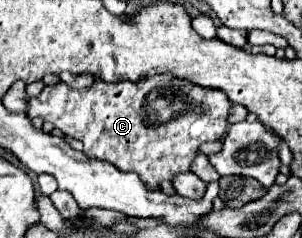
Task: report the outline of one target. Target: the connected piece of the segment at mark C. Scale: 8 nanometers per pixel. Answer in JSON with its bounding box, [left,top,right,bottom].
[29,77,231,189]

